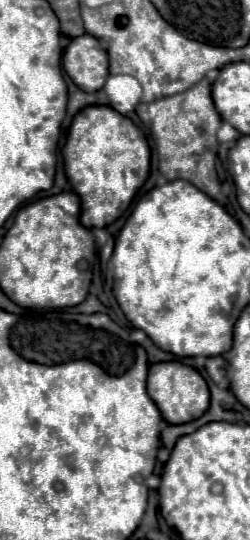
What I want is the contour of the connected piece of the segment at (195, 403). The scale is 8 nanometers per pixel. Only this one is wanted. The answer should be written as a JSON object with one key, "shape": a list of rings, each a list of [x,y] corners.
{"shape":[[[180,361],[150,365],[150,369],[148,369],[148,395],[152,397],[152,401],[160,409],[162,417],[172,425],[188,423],[188,421],[202,417],[210,405],[210,391],[208,391],[204,377],[196,369],[192,369]]]}

